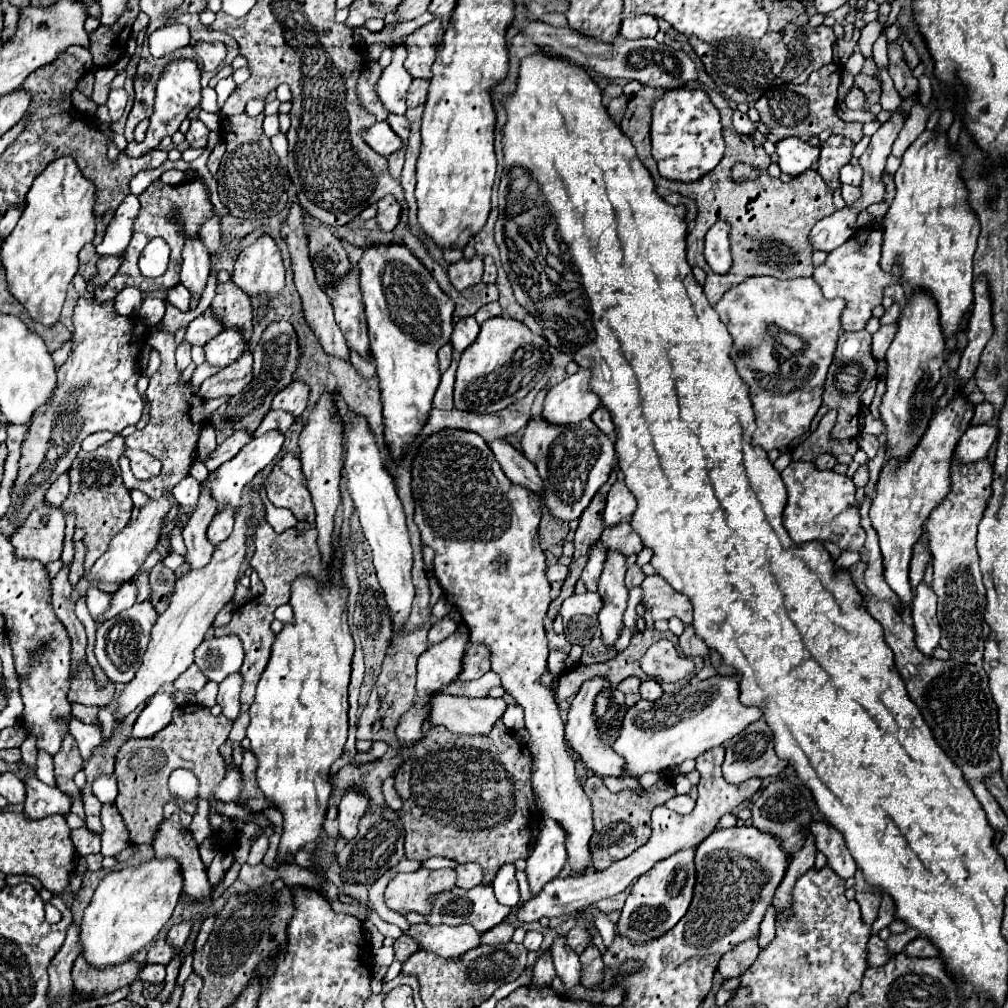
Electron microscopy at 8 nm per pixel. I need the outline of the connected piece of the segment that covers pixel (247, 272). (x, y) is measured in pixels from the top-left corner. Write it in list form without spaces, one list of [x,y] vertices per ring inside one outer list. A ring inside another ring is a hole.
[[[263,235],[245,247],[235,261],[233,281],[247,295],[273,299],[285,287],[285,269],[277,243]]]

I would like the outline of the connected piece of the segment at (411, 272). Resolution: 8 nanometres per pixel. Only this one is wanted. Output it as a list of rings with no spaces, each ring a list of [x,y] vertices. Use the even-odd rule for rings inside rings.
[[[405,245],[367,247],[359,269],[371,353],[375,355],[381,387],[385,445],[393,459],[401,459],[433,409],[433,395],[441,377],[437,351],[449,343],[453,333],[453,299],[439,289],[423,263]]]

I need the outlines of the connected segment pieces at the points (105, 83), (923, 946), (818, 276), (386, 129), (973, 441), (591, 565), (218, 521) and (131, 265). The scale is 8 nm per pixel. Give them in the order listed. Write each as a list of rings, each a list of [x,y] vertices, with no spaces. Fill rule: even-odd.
[[[99,67],[97,73],[95,73],[95,89],[93,89],[93,103],[97,105],[105,105],[107,101],[107,95],[111,91],[111,81],[113,77],[117,75],[117,71],[113,67]]]
[[[919,937],[919,939],[911,941],[911,943],[905,947],[905,953],[907,953],[909,957],[937,957],[937,955],[939,955],[939,949],[937,949],[931,941]]]
[[[875,227],[859,229],[847,243],[831,251],[823,265],[815,267],[813,279],[819,283],[825,299],[835,299],[835,297],[845,299],[845,309],[841,315],[843,331],[861,331],[867,319],[871,317],[873,307],[881,305],[883,289],[891,283],[897,283],[897,275],[885,273],[879,267],[881,243],[883,243],[883,233],[879,229]]]
[[[387,121],[375,123],[373,127],[365,129],[363,131],[363,141],[369,143],[369,147],[383,157],[389,157],[393,151],[397,151],[403,145],[401,139],[393,133],[393,129],[389,127]]]
[[[989,423],[979,425],[979,427],[971,425],[963,433],[963,437],[955,449],[955,461],[971,463],[971,461],[979,461],[979,459],[987,457],[987,451],[993,445],[995,437],[997,437],[997,427],[993,427]]]
[[[593,545],[591,547],[591,555],[589,561],[581,573],[581,579],[587,587],[587,591],[597,591],[597,583],[599,583],[599,575],[603,571],[603,561],[605,561],[605,549],[601,545]]]
[[[225,507],[223,511],[219,511],[207,531],[207,537],[213,545],[219,545],[223,539],[227,539],[227,535],[231,535],[233,531],[233,521],[235,521],[235,511],[231,507]]]
[[[155,179],[155,181],[139,195],[139,203],[141,203],[141,209],[139,209],[139,213],[137,213],[137,217],[135,217],[135,223],[133,223],[133,237],[131,237],[131,243],[129,243],[129,247],[127,247],[127,251],[125,251],[123,265],[119,267],[119,271],[115,273],[115,277],[113,277],[105,287],[97,289],[95,295],[97,295],[99,301],[113,299],[113,297],[115,297],[121,289],[125,289],[125,287],[137,287],[137,289],[141,289],[141,291],[145,291],[145,293],[147,293],[147,291],[155,291],[155,289],[159,289],[159,291],[169,291],[171,287],[175,287],[175,285],[179,283],[181,251],[183,251],[185,239],[183,239],[183,235],[179,233],[177,225],[173,225],[173,223],[167,219],[169,211],[171,211],[173,207],[179,209],[179,219],[185,221],[185,227],[187,227],[187,233],[189,233],[189,235],[197,235],[197,231],[199,231],[199,227],[203,225],[203,221],[213,213],[213,205],[209,203],[207,189],[203,187],[201,181],[195,181],[195,179],[191,179],[191,181],[187,181],[187,183],[181,183],[181,185],[175,185],[175,187],[161,183],[161,179]],[[155,237],[163,237],[163,239],[167,241],[167,245],[171,247],[171,265],[169,265],[169,269],[167,269],[165,275],[161,275],[161,277],[157,277],[157,279],[147,279],[147,277],[141,275],[141,271],[139,271],[139,267],[137,267],[137,259],[139,259],[139,253],[145,249],[145,245],[147,245],[151,239],[155,239]]]

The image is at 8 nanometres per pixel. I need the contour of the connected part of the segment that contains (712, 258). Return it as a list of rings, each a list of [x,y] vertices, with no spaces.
[[[719,221],[709,229],[709,233],[705,237],[705,261],[711,267],[719,267],[719,269],[713,269],[715,273],[727,273],[732,266],[729,229],[727,227],[729,227],[727,223]]]

